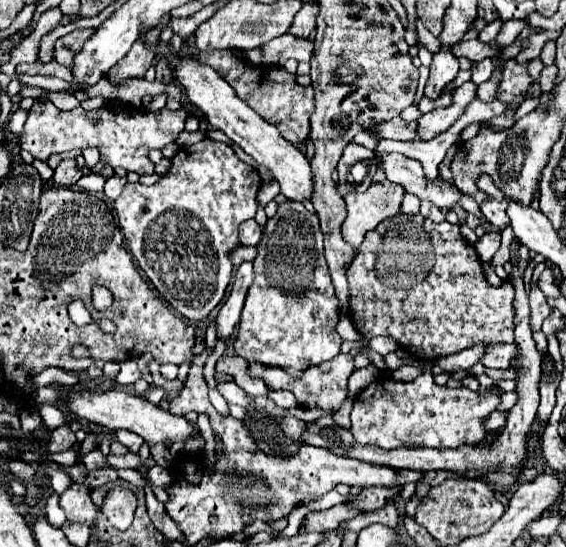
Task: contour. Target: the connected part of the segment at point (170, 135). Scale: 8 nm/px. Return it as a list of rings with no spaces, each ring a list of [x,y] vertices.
[[[36,100],[34,106],[28,110],[28,120],[24,124],[24,132],[20,138],[22,150],[28,150],[38,160],[48,160],[54,152],[66,152],[66,150],[86,150],[86,148],[98,148],[100,158],[112,166],[112,168],[126,168],[136,174],[154,174],[156,164],[150,162],[148,152],[154,148],[164,148],[166,144],[174,142],[178,134],[184,130],[186,112],[180,108],[176,112],[170,110],[158,110],[158,112],[140,112],[134,106],[120,106],[120,110],[114,110],[112,106],[104,106],[100,110],[84,110],[74,108],[70,112],[58,110],[50,100]]]

